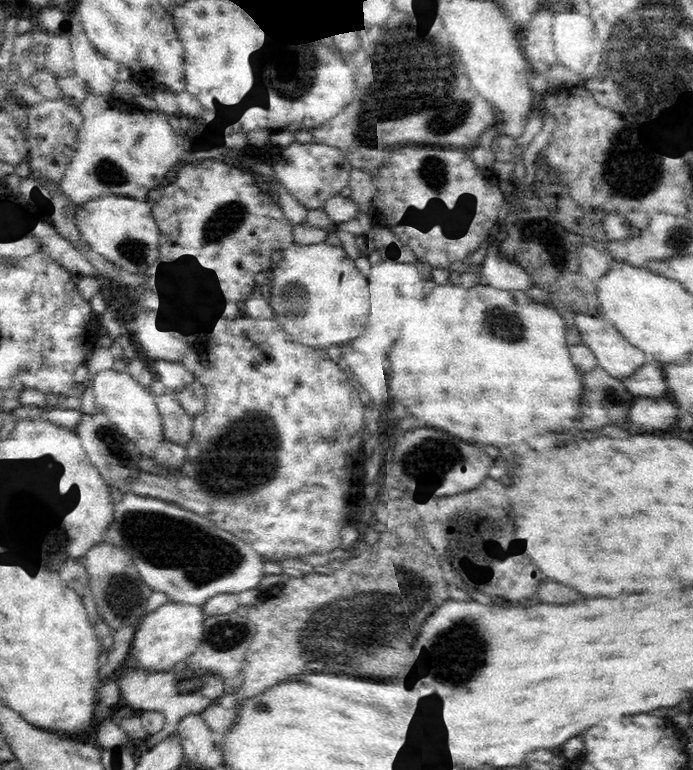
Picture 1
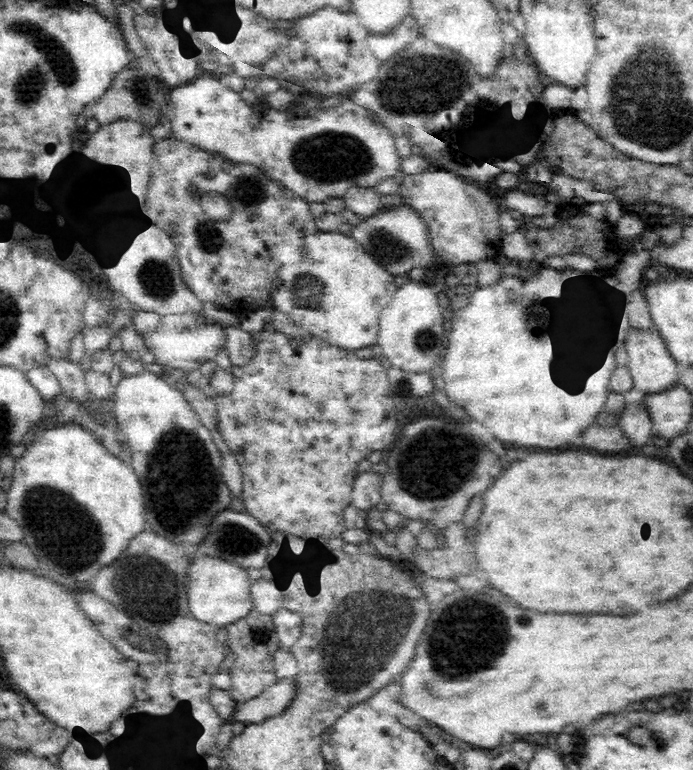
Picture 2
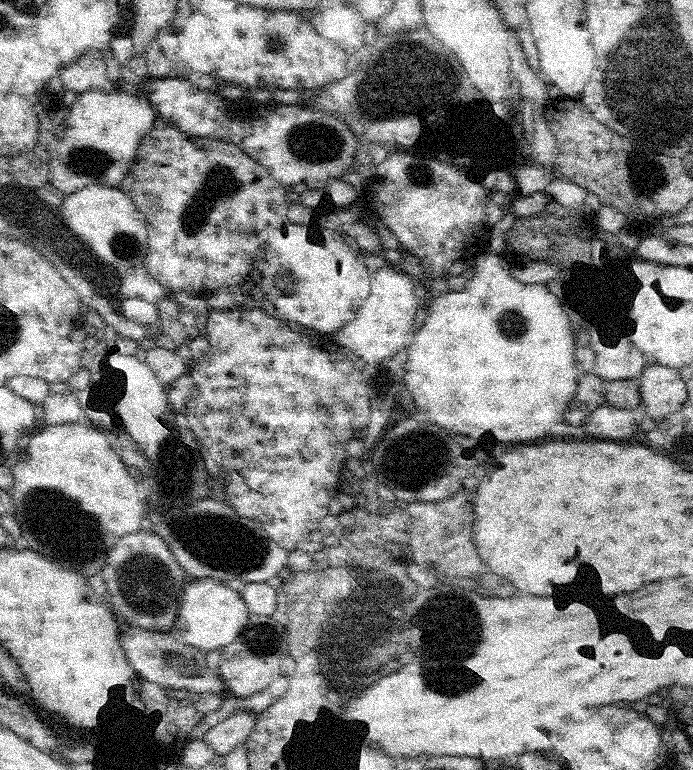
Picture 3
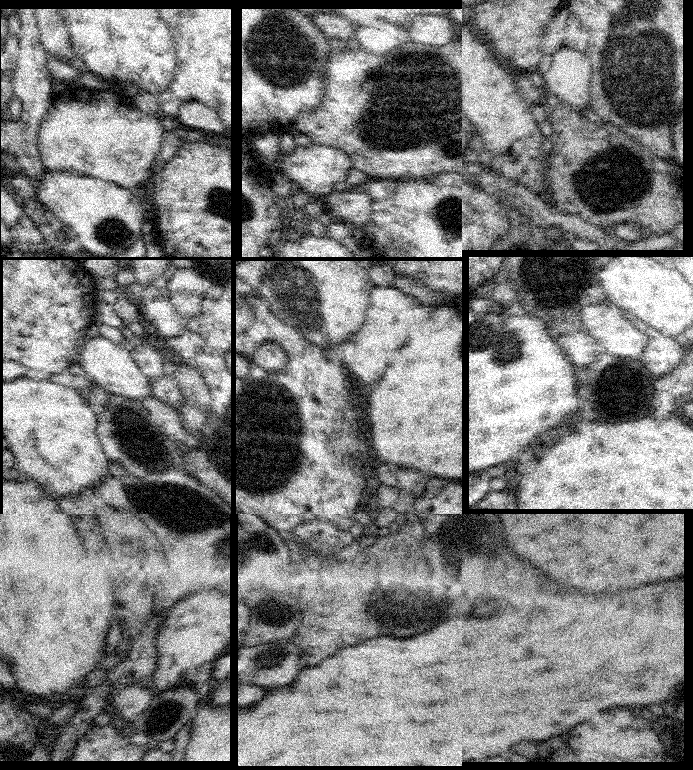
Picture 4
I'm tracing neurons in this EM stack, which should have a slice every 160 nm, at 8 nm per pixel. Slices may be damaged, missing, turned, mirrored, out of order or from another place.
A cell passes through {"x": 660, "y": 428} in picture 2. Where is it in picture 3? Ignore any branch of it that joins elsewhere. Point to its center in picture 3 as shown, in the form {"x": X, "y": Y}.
{"x": 664, "y": 391}

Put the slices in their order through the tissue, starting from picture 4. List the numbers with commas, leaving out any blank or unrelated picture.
4, 1, 3, 2

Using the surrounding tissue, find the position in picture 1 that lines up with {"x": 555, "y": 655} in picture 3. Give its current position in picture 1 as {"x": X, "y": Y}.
{"x": 584, "y": 658}

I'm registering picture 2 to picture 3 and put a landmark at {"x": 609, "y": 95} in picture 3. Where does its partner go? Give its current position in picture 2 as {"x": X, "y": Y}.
{"x": 609, "y": 99}

